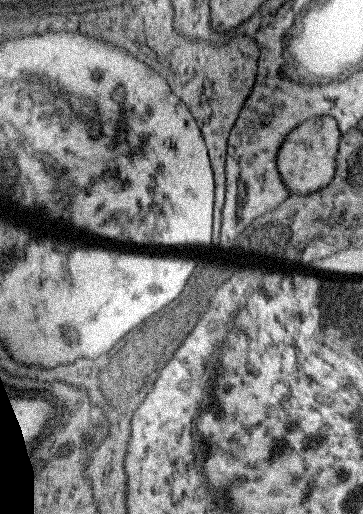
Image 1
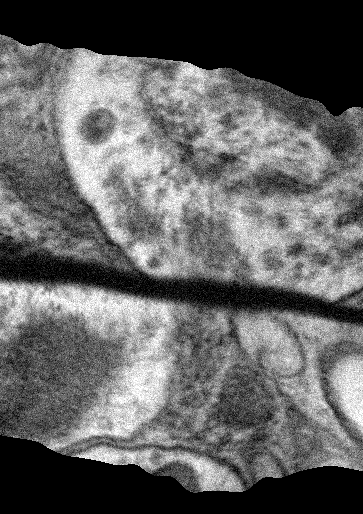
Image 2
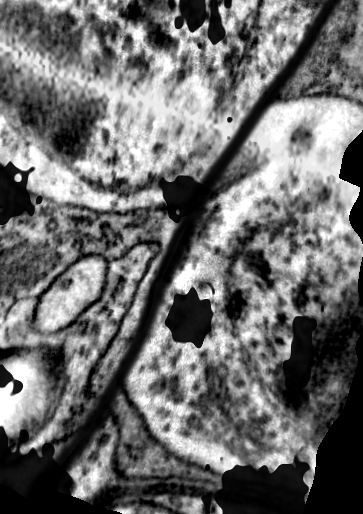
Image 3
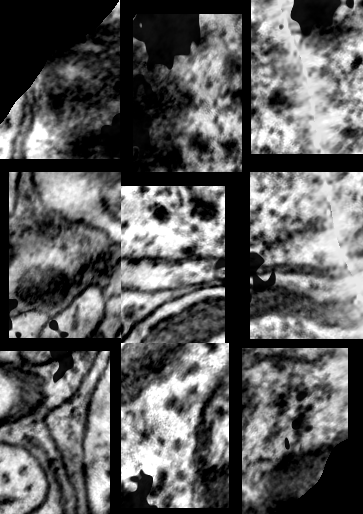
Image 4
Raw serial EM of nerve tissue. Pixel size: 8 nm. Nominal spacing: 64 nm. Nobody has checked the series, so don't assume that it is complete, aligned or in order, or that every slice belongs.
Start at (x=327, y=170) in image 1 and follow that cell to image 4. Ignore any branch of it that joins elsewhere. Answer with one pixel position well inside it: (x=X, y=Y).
(x=74, y=324)

